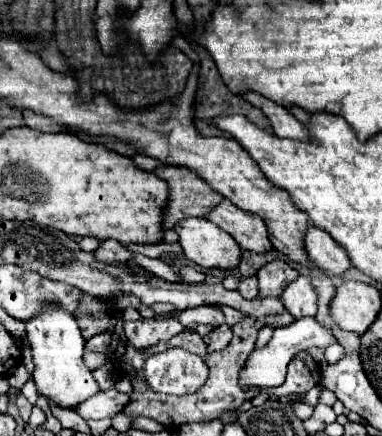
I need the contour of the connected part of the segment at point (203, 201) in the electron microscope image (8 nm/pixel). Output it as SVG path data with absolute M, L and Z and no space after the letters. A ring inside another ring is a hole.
M159 167L155 173L169 183L169 203L165 209L165 229L177 225L177 221L187 217L207 219L207 213L225 199L193 171L185 167Z

